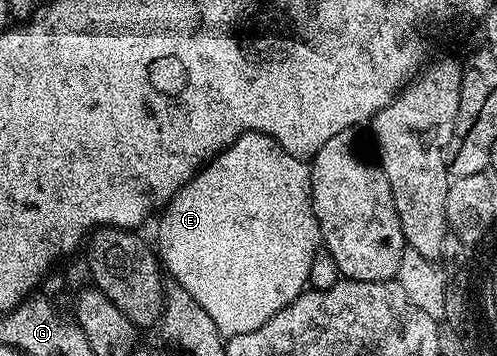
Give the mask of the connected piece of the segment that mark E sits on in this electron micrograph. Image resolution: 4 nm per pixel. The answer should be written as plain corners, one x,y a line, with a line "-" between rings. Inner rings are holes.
249,131
241,135
233,145
225,147
198,174
192,176
174,194
173,199
166,204
160,218
162,218
162,224
158,227
156,251
160,256
163,268
168,272
169,278
173,282
180,284
184,289
188,289
188,293
192,293
192,297
196,297
196,305
200,305
200,309
204,309
204,313
208,313
208,317
212,317
212,322
216,324
219,335
223,337
239,335
240,333
252,333
252,329
260,329
260,325
264,325
264,321
268,321
277,311
284,309
292,301
296,301
296,297
307,290
312,261
323,246
318,218
312,209
310,163
307,160
292,157
272,137
255,131

